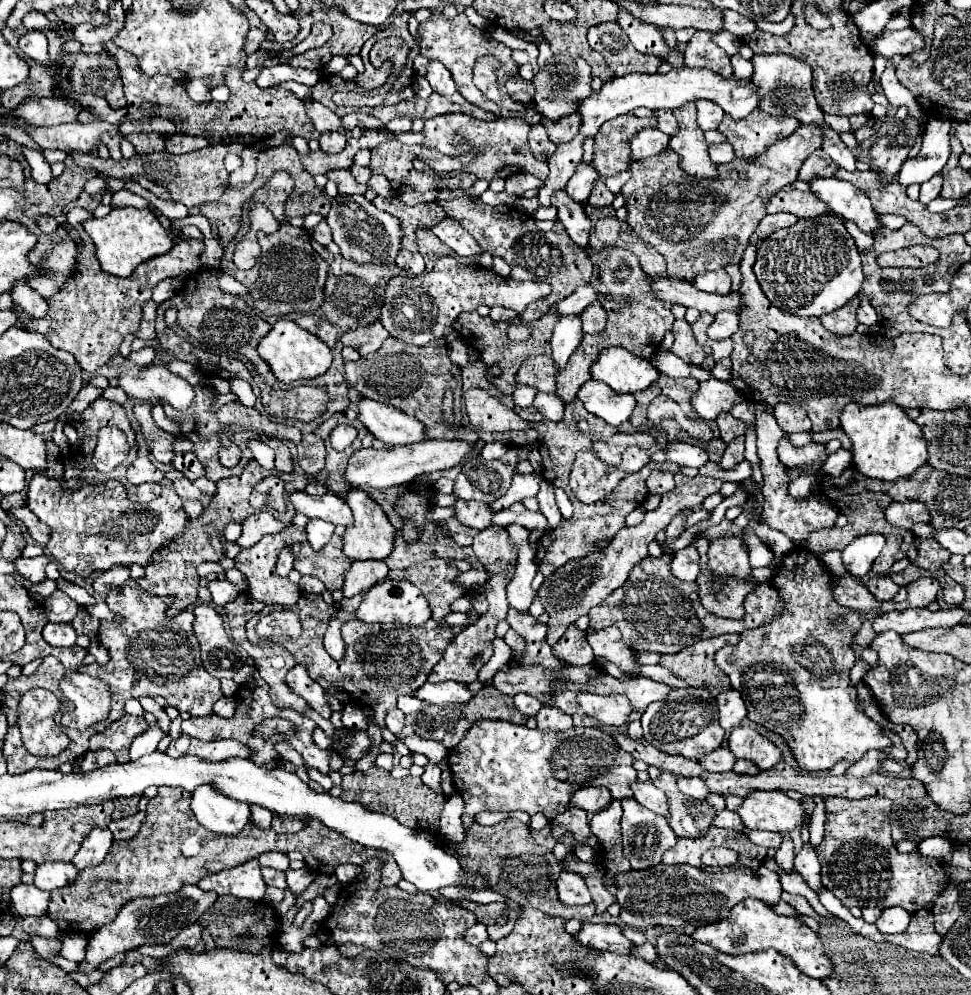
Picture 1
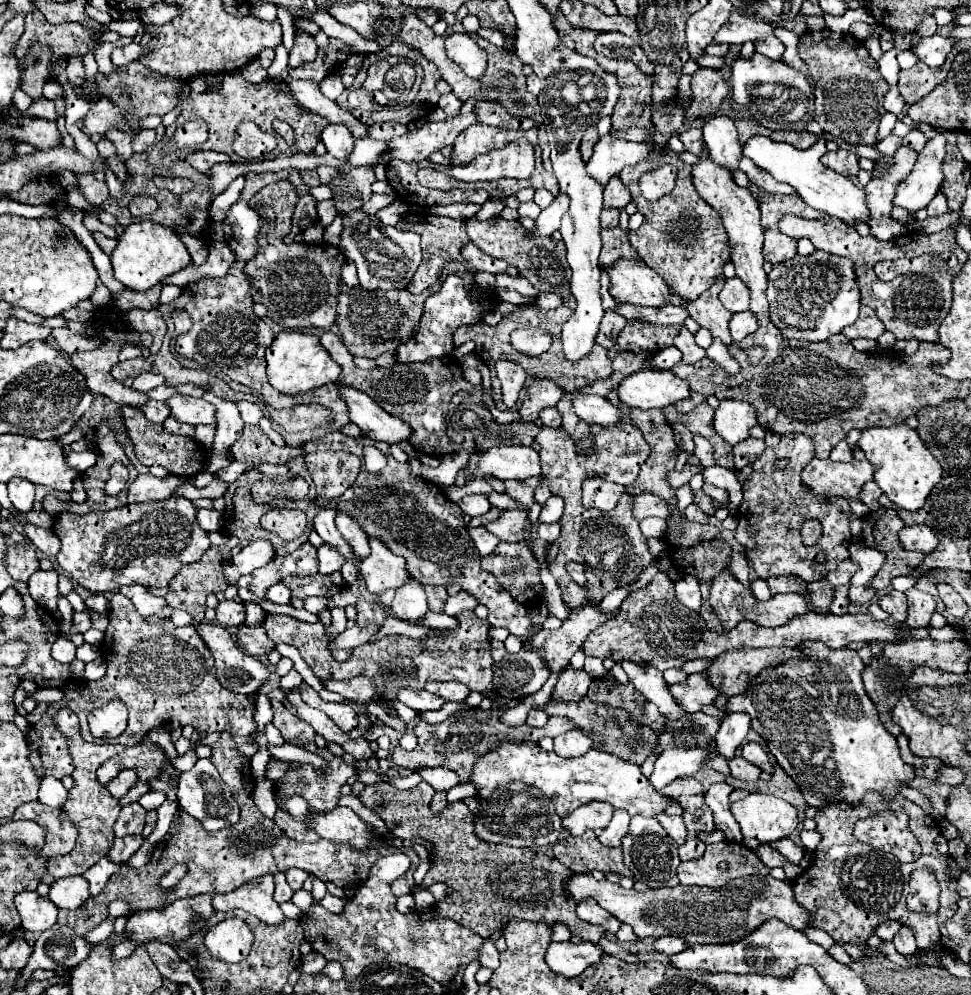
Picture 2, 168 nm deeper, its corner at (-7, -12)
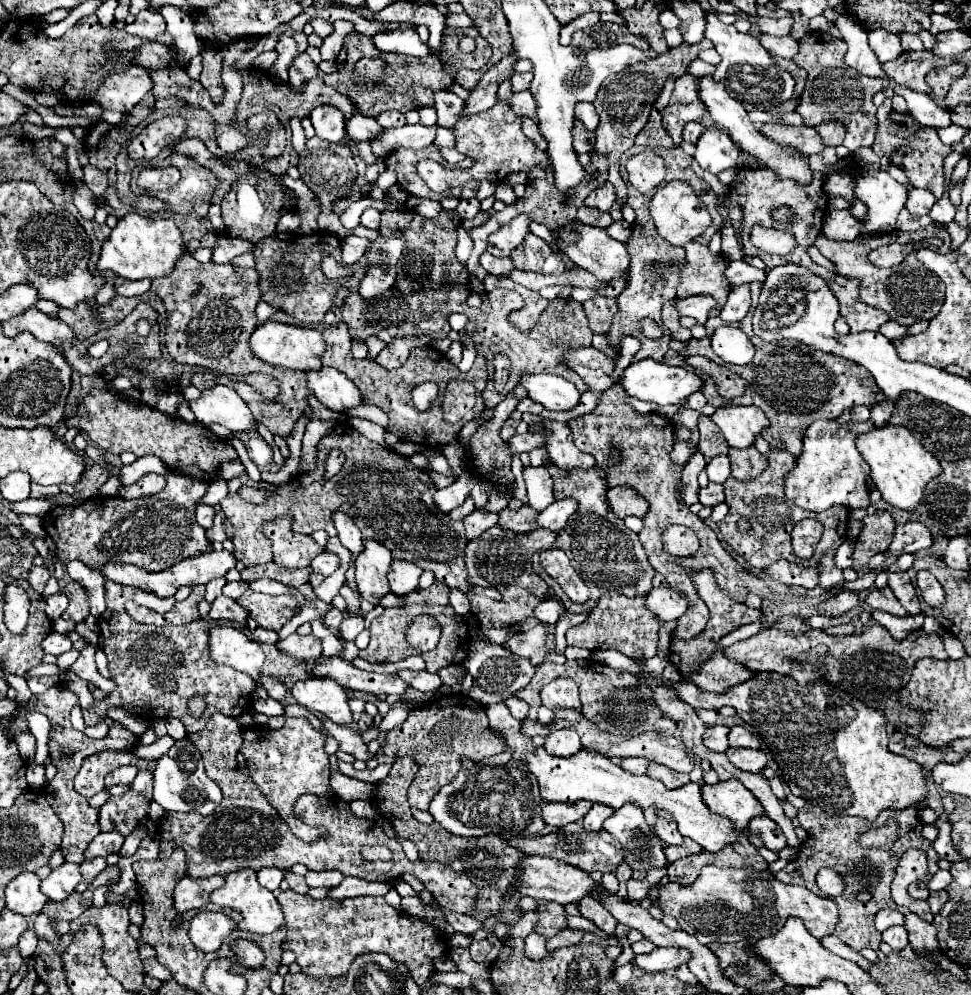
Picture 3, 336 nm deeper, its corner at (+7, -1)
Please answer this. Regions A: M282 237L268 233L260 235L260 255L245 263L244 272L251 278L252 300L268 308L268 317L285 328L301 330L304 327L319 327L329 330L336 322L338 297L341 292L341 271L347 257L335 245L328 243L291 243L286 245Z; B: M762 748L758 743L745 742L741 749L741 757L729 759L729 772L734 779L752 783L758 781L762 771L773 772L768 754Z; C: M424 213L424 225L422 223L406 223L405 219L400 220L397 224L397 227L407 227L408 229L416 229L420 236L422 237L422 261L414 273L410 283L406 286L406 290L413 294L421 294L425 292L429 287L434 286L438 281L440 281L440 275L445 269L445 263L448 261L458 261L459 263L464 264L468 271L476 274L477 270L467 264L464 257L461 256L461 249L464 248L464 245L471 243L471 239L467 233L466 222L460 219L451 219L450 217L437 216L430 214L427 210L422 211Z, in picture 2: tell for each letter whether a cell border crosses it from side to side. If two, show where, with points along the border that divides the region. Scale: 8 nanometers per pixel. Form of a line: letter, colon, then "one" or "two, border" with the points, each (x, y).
A: one
B: two, border (741, 756), (752, 763), (763, 770)
C: one

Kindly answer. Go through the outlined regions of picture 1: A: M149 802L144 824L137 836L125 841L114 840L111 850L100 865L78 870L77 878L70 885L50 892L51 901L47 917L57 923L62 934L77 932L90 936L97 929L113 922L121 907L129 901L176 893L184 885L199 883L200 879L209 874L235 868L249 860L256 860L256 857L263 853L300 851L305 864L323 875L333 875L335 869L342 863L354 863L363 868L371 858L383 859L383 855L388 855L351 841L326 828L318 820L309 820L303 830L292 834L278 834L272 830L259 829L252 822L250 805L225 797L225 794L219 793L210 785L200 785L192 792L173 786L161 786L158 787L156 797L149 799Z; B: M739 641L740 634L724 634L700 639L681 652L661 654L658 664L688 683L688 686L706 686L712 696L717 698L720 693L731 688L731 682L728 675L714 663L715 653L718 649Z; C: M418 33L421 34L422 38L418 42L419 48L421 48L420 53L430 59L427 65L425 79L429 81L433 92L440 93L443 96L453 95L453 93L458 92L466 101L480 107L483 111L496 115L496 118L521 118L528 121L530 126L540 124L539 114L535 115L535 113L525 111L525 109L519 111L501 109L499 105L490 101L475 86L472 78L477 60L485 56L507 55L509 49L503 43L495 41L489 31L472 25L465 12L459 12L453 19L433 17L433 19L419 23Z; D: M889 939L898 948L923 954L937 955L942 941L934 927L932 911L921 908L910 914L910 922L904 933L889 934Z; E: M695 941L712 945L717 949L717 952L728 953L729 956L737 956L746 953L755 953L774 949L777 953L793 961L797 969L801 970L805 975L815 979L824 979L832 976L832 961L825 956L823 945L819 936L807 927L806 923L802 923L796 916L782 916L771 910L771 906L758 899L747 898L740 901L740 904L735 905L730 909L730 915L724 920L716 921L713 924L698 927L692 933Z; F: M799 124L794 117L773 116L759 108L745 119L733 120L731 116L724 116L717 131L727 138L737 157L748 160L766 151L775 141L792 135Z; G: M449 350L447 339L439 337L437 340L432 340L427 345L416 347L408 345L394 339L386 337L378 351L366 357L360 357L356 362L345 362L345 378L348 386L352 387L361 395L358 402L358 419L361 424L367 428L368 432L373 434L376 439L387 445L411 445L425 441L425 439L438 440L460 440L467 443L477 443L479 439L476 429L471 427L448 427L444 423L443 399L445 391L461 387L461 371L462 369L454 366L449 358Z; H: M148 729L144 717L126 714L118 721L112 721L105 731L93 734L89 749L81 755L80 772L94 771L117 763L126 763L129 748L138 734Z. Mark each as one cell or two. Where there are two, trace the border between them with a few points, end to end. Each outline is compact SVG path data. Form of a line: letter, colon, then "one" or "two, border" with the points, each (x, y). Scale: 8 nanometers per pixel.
A: two, border (192, 792), (189, 806), (193, 815), (212, 832), (233, 835), (239, 833), (251, 822)
B: one
C: two, border (430, 60), (437, 59), (449, 71), (457, 91)
D: one
E: one
F: one
G: two, border (361, 398), (372, 398), (394, 405), (413, 416), (424, 426), (428, 437)
H: two, border (90, 750), (106, 748), (114, 755), (116, 761)

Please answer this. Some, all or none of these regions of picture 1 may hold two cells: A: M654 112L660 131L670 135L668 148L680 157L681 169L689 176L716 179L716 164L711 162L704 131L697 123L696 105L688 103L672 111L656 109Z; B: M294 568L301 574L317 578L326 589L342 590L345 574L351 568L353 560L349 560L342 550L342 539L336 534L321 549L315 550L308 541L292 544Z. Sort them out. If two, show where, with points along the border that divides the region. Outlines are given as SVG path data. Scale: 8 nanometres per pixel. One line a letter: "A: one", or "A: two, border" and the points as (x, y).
A: two, border (671, 111), (677, 125), (675, 132), (670, 135)
B: one

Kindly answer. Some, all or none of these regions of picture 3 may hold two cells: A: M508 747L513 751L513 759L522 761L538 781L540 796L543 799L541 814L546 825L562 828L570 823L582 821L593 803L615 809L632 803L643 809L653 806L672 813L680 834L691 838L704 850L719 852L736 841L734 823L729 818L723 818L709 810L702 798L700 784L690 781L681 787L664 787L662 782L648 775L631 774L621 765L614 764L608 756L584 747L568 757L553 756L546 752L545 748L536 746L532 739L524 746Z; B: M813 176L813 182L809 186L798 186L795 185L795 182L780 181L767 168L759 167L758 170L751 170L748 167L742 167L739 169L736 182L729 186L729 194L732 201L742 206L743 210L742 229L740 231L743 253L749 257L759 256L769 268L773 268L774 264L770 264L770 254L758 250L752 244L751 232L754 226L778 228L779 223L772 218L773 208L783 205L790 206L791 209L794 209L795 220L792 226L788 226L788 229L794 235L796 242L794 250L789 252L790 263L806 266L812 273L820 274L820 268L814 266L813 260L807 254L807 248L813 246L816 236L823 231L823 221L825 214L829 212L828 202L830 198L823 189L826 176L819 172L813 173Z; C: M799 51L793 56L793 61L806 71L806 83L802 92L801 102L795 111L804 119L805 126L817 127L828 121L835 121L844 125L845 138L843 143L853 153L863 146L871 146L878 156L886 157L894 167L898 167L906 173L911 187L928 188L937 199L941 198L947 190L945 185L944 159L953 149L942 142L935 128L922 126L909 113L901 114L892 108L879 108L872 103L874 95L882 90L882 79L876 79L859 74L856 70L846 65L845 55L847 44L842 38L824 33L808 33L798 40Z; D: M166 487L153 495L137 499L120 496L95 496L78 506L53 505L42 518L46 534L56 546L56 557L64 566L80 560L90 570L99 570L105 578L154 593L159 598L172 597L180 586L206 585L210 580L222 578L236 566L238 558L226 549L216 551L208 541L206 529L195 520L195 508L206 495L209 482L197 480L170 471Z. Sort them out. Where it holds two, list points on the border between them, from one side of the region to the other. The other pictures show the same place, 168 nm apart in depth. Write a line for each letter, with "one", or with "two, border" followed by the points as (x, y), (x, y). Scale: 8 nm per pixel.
A: two, border (543, 801), (573, 802), (585, 799), (593, 802)
B: one
C: two, border (877, 108), (875, 113), (877, 123), (871, 146)
D: two, border (213, 549), (182, 558), (159, 571), (115, 562), (106, 563), (99, 571)

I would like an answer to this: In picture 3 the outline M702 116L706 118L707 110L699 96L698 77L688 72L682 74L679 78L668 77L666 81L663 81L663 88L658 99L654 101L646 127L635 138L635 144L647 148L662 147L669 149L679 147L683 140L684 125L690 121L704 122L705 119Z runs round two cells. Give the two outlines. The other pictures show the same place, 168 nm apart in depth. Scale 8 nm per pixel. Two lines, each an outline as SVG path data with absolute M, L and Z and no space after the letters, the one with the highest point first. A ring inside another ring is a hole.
M682 74L675 78L669 104L664 108L663 123L675 147L679 147L682 139L684 125L690 121L704 122L702 116L707 116L706 105L699 96L698 77Z
M668 77L666 81L663 81L663 88L658 99L654 101L646 127L635 138L636 145L642 145L647 148L662 147L664 149L675 147L674 141L663 123L664 108L669 104L674 86L675 77Z

